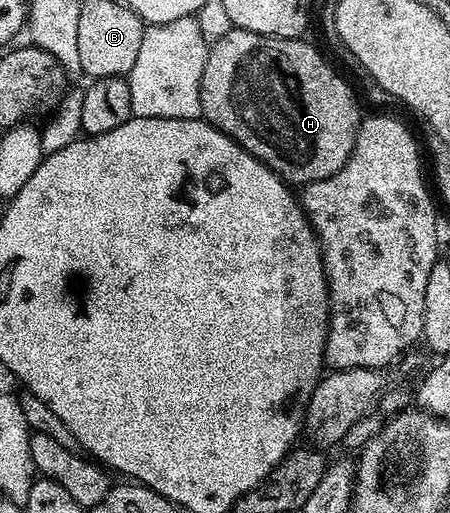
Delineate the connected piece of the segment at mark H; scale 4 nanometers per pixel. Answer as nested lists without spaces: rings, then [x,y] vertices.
[[[232,28],[228,32],[228,36],[224,36],[207,49],[204,76],[200,80],[202,118],[213,124],[220,132],[228,134],[232,141],[243,146],[252,156],[256,156],[256,160],[260,160],[268,168],[276,171],[282,177],[283,182],[287,184],[295,184],[294,182],[305,184],[316,180],[324,180],[338,172],[350,158],[352,148],[356,144],[358,124],[364,117],[363,111],[358,111],[358,102],[354,99],[353,88],[326,63],[325,56],[312,43],[306,41],[302,38],[273,38],[256,32]]]

